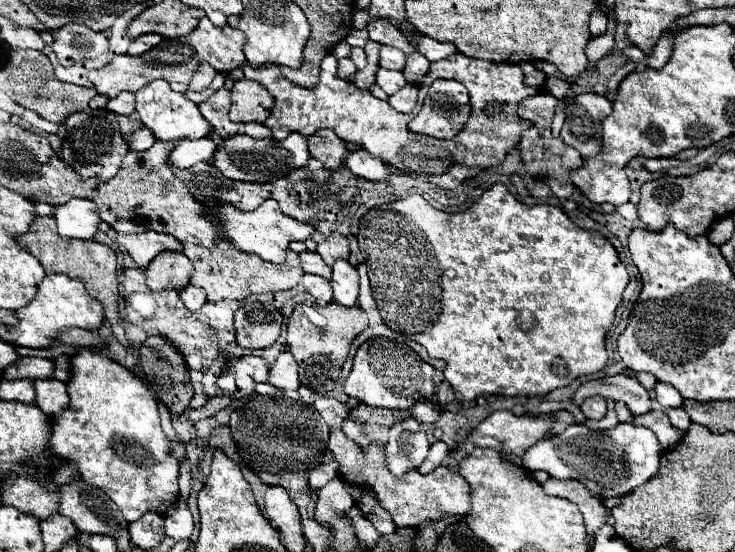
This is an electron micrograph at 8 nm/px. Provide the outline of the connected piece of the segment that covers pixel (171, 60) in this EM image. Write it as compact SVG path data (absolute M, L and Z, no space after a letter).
M203 17L199 27L193 33L179 37L175 41L165 41L165 43L153 47L149 53L143 53L139 57L117 55L105 67L89 71L87 77L95 85L95 91L109 99L117 97L121 91L137 93L143 85L147 85L149 81L155 81L155 79L165 79L173 91L185 93L187 85L195 73L195 65L199 65L199 63L209 63L217 71L223 71L223 69L231 71L235 67L245 67L245 59L241 53L243 45L245 45L245 35L241 31L237 31L229 25L215 27L207 17Z

